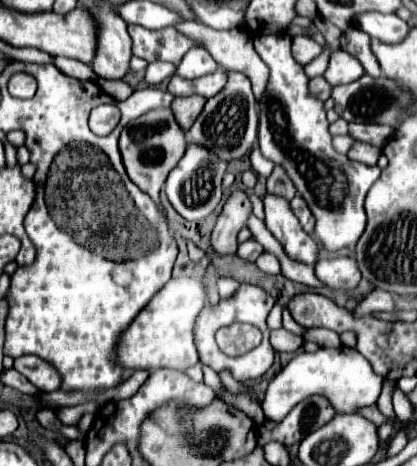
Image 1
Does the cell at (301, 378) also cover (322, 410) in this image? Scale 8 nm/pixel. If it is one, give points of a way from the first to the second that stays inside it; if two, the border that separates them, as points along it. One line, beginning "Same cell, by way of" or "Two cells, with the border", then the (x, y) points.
Two cells, with the border (278, 423), (285, 419), (298, 403), (313, 396), (325, 397), (337, 413)

